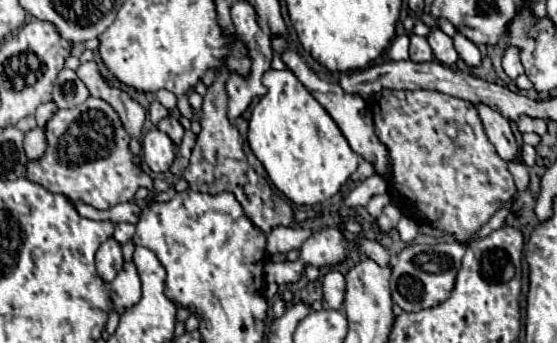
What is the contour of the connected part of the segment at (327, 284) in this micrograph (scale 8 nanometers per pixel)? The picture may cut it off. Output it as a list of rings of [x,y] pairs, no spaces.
[[[327,270],[325,276],[321,278],[323,284],[323,296],[329,304],[329,308],[333,310],[341,310],[343,308],[343,300],[345,300],[345,278],[339,270]]]

